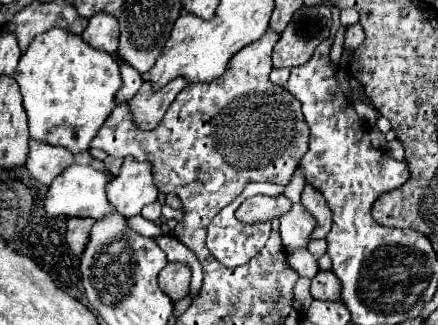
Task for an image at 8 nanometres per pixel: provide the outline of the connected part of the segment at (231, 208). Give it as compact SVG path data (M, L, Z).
M249 183L245 187L245 191L233 201L229 203L219 215L213 217L213 221L209 223L209 233L207 233L207 249L211 251L211 255L225 267L239 267L245 265L249 259L253 259L267 243L271 233L271 223L261 222L251 225L241 223L239 219L235 219L235 209L245 201L245 197L253 197L253 195L277 195L283 191L283 185L275 185L275 183Z

